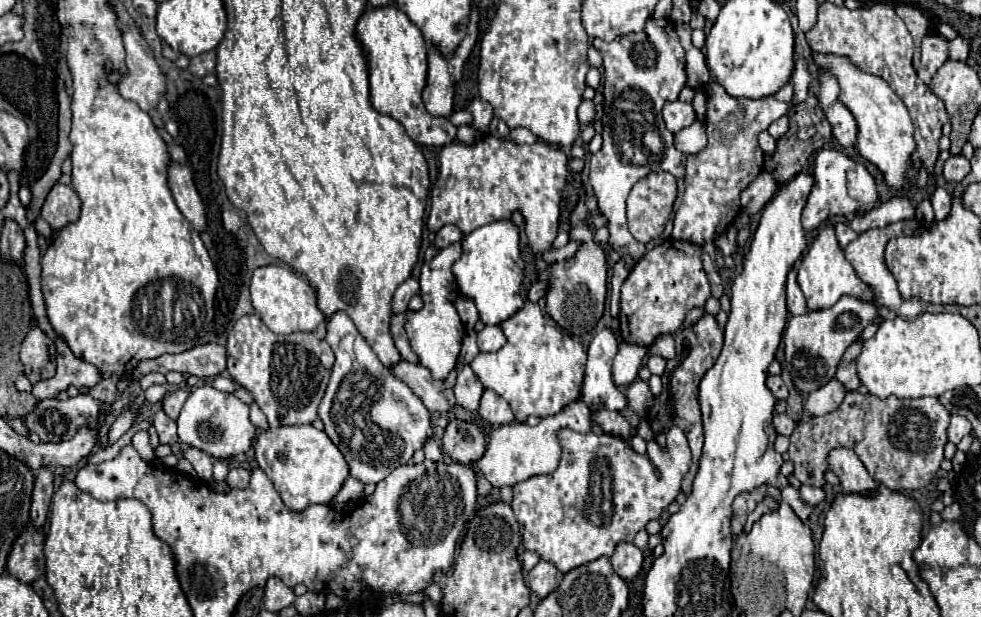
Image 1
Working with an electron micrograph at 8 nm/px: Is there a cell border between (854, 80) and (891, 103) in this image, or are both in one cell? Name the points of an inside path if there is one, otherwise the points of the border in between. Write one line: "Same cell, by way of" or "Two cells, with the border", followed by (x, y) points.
Same cell, by way of (877, 84)

